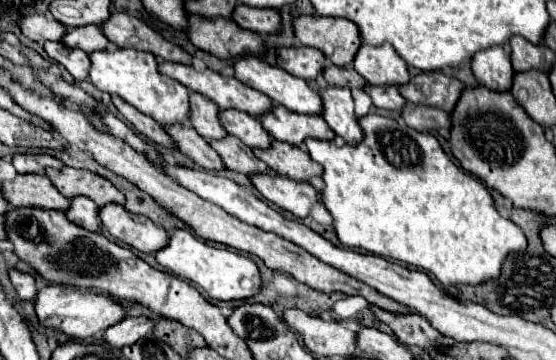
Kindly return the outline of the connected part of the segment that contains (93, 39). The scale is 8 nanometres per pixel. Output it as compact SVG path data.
M96 25L66 29L62 43L68 45L68 47L82 49L86 53L102 51L102 49L108 49L110 47L110 41L104 37L104 33L100 31L100 27L96 27Z

